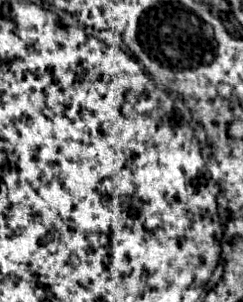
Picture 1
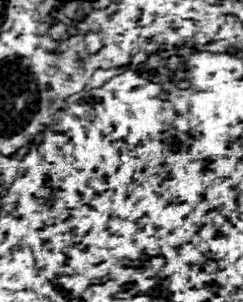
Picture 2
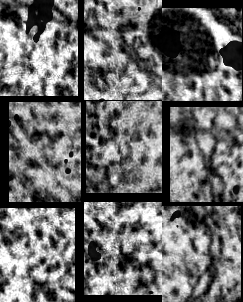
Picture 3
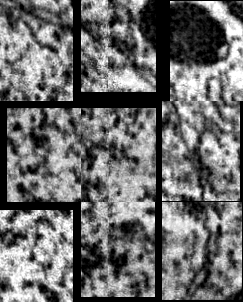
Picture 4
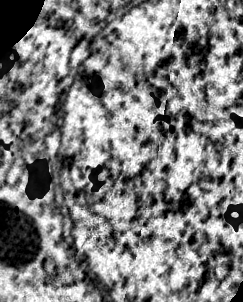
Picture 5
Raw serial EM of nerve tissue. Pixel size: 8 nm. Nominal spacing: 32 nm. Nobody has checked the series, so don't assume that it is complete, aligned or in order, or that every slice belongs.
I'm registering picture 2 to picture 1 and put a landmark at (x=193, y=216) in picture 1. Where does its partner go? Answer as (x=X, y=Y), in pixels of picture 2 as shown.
(x=183, y=76)

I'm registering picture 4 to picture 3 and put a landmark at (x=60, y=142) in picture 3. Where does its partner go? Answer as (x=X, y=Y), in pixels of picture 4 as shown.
(x=56, y=148)

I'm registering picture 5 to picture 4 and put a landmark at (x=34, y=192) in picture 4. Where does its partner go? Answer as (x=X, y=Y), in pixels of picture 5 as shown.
(x=221, y=156)

